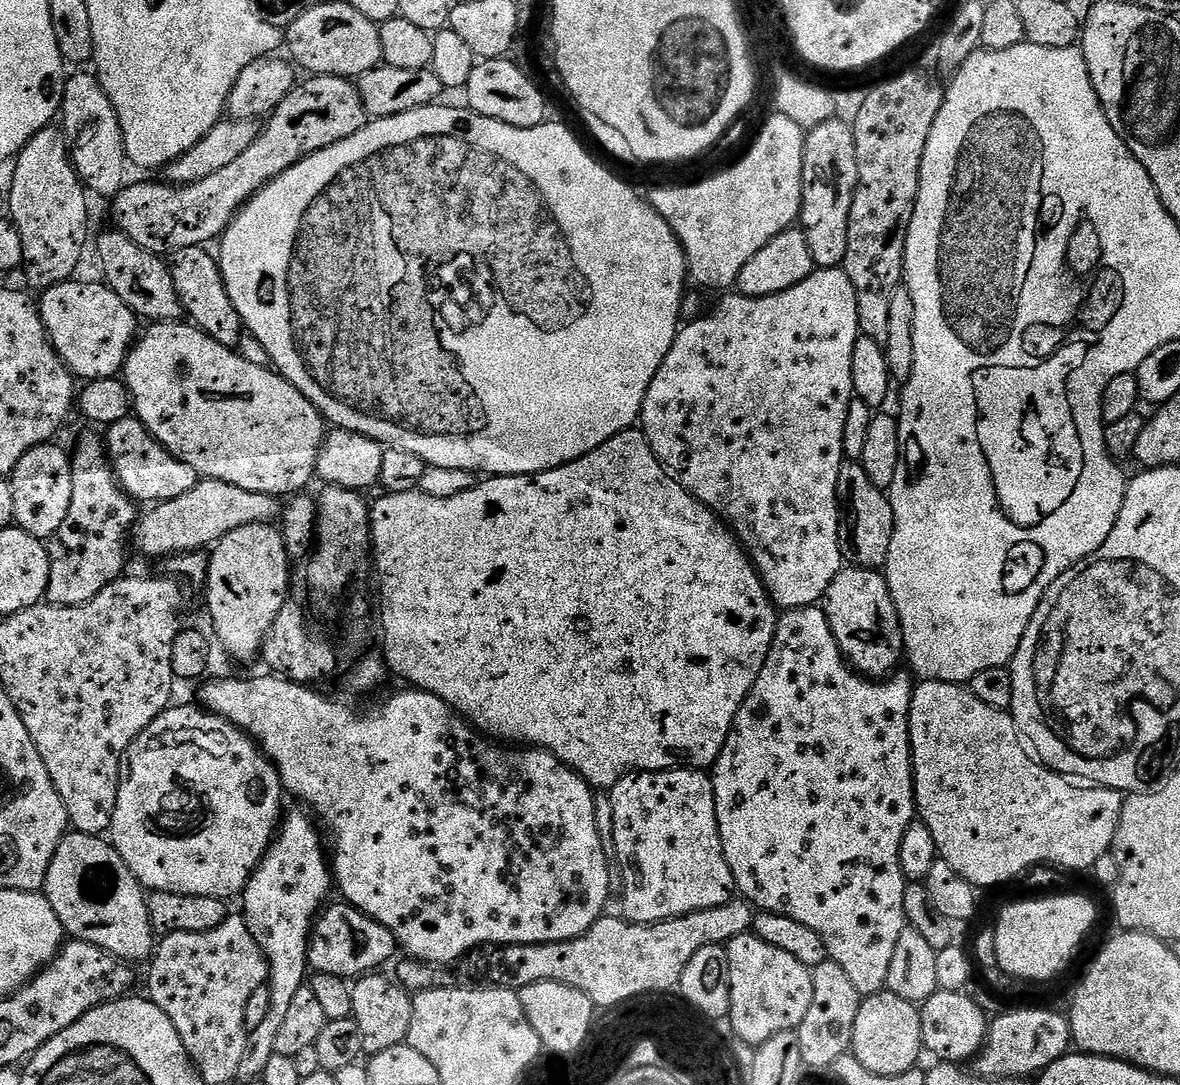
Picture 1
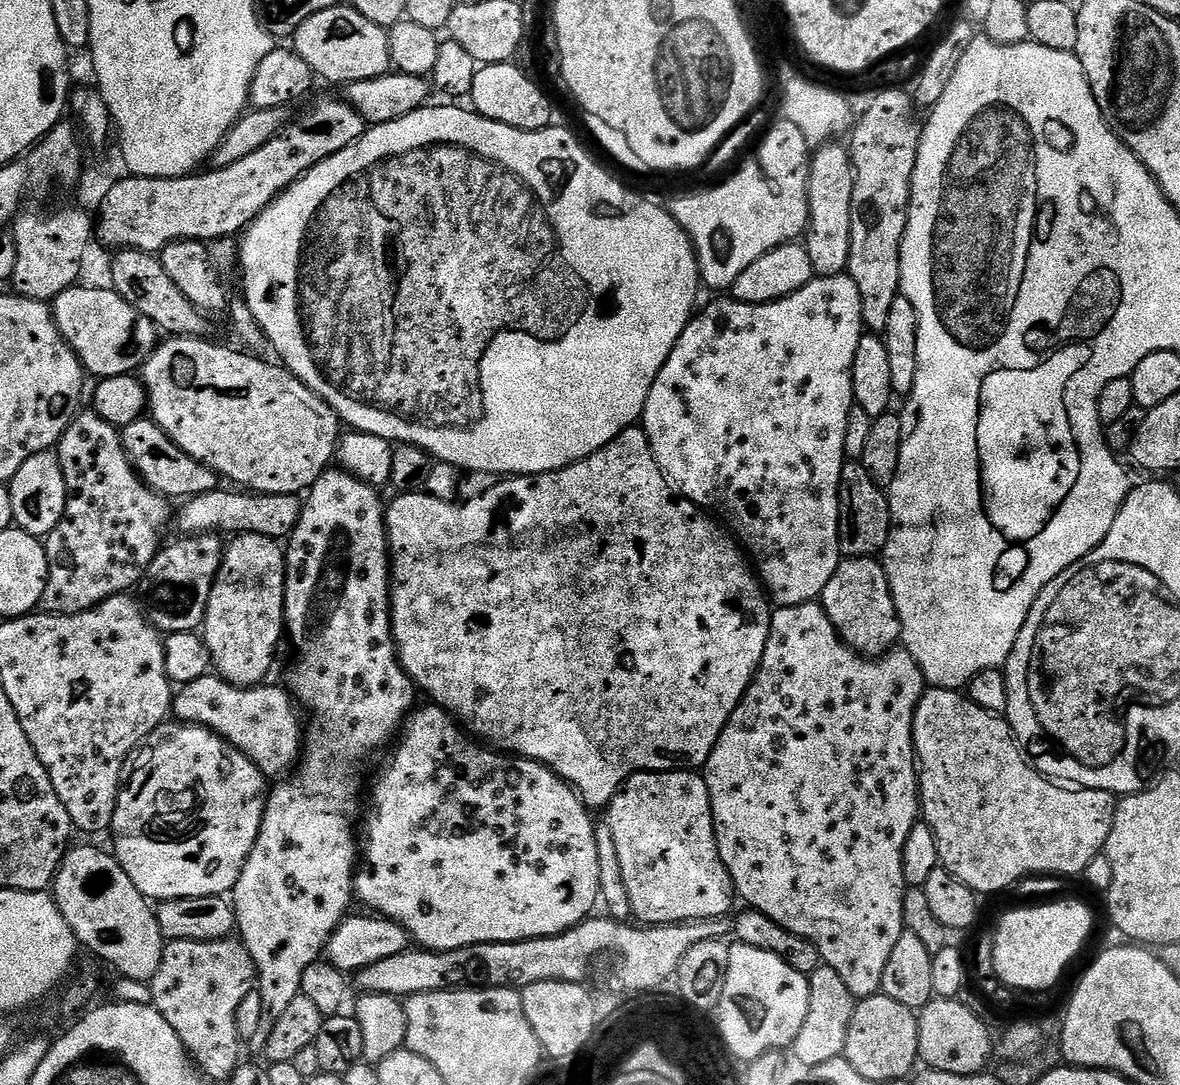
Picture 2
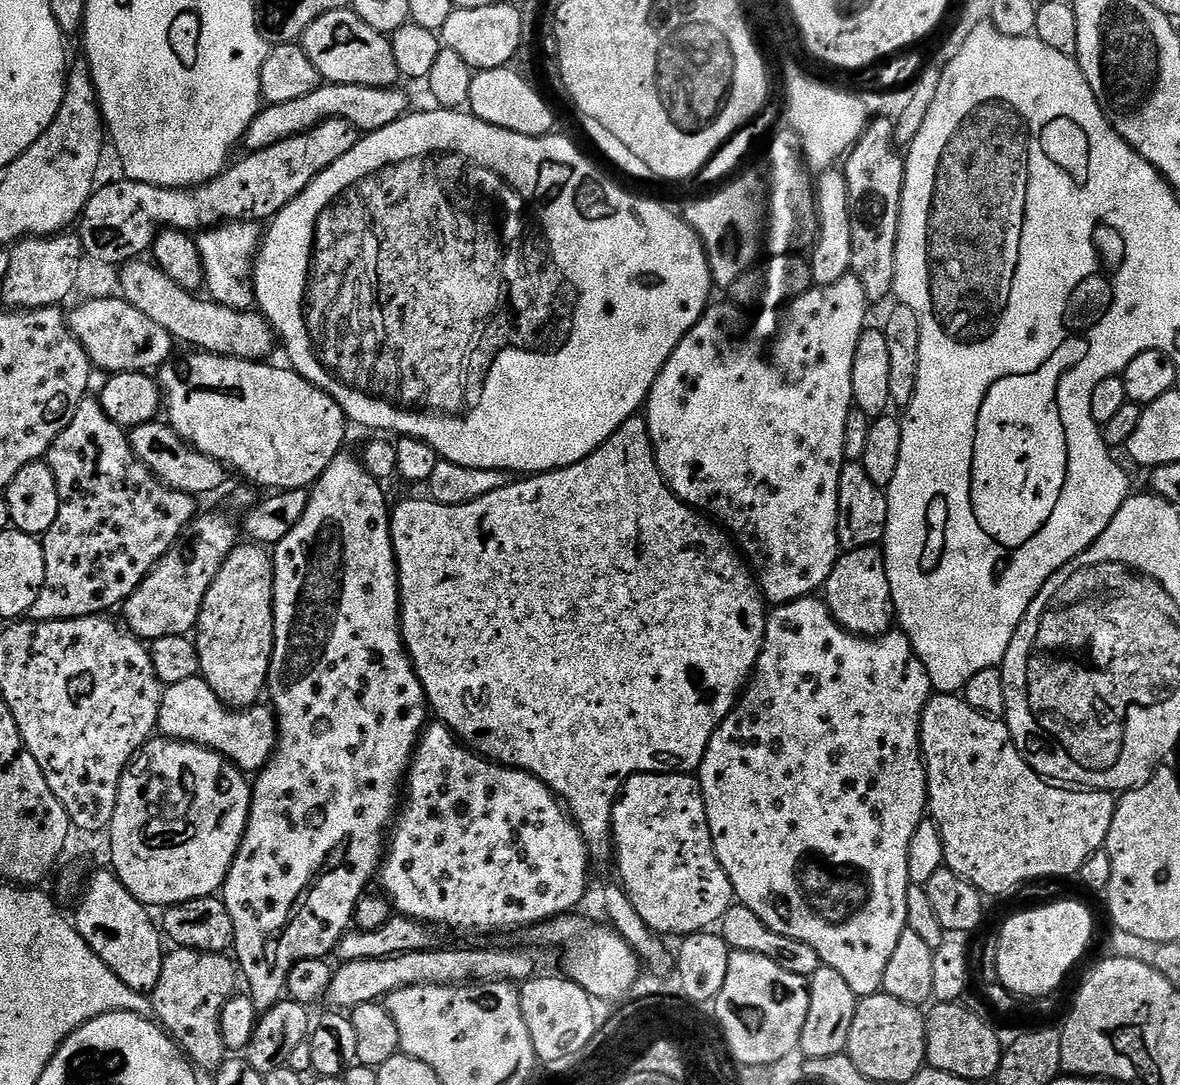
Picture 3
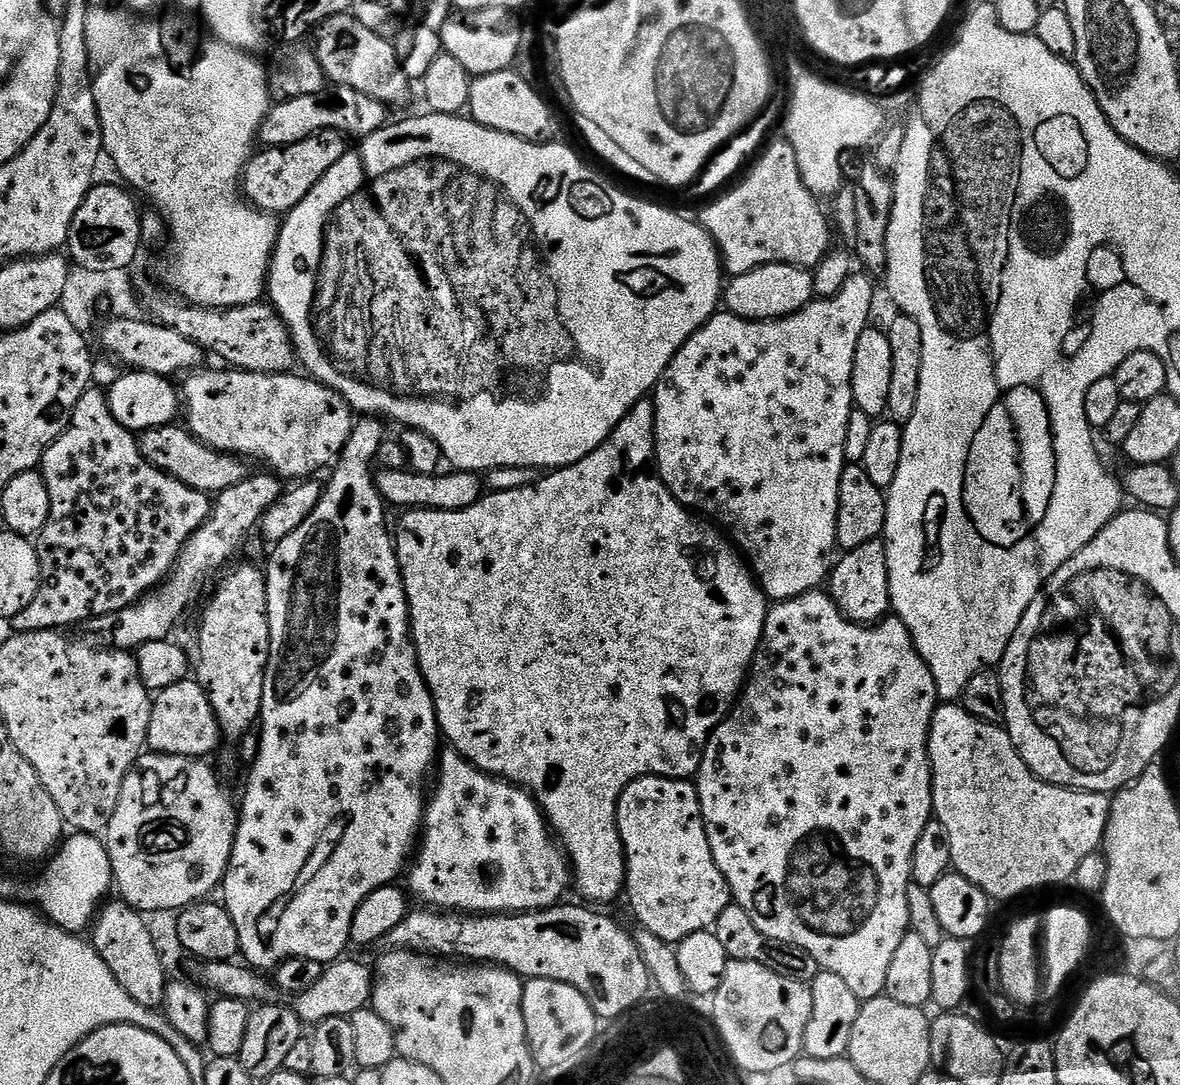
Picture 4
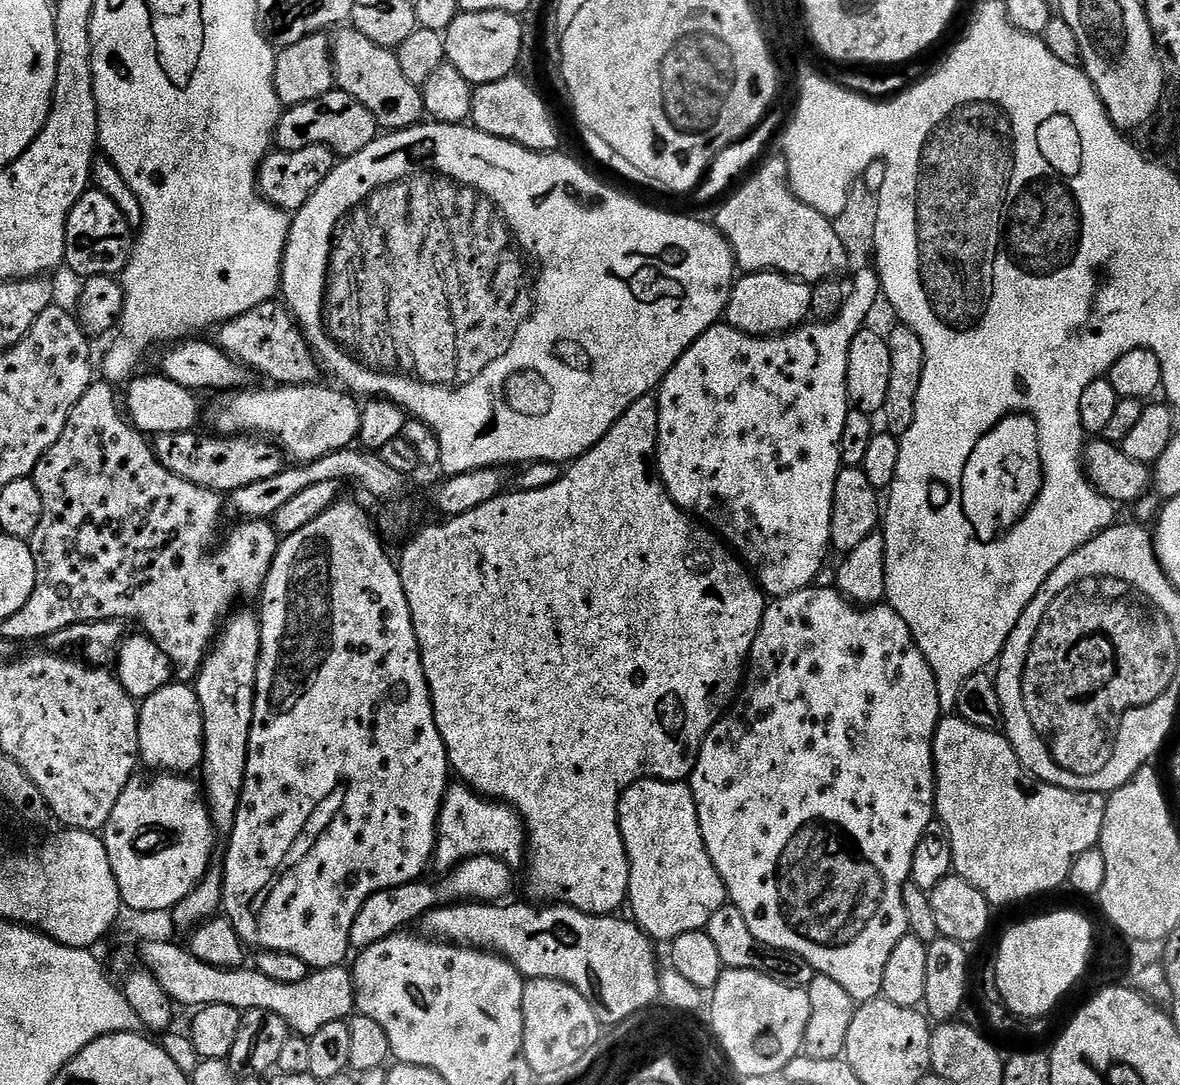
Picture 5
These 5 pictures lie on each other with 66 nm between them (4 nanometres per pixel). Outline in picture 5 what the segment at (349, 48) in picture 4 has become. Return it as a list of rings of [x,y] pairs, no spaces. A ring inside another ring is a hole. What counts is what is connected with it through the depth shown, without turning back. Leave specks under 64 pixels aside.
[[[351,26],[337,27],[335,32],[336,36],[331,37],[335,87],[350,94],[350,98],[358,98],[358,102],[374,114],[381,129],[397,132],[421,123],[426,116],[423,91],[405,77],[395,51],[378,46],[378,42],[370,42],[366,34]]]

